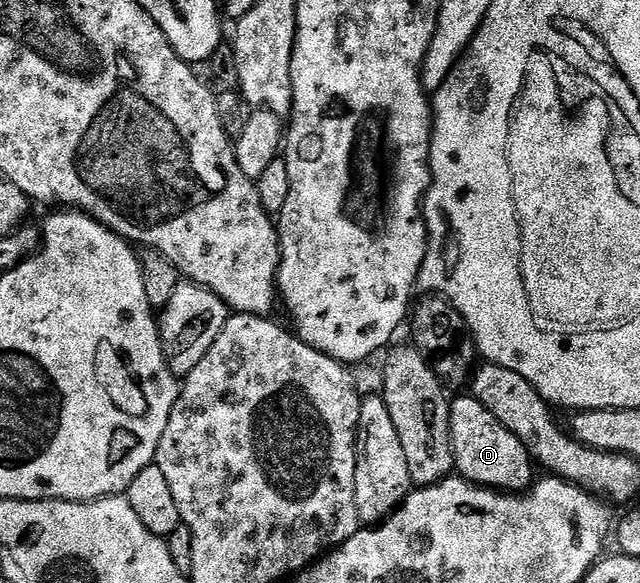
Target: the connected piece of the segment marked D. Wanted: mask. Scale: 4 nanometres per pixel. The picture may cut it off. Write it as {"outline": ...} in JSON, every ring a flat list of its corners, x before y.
{"outline":[[464,395,451,401,449,427,455,468,463,480,496,491,506,491,511,495,530,490,533,484,533,462,527,454,527,448,523,446,521,439,517,439,517,435,497,423,497,419,493,419,493,415,489,415,489,411,481,407,476,397]]}

